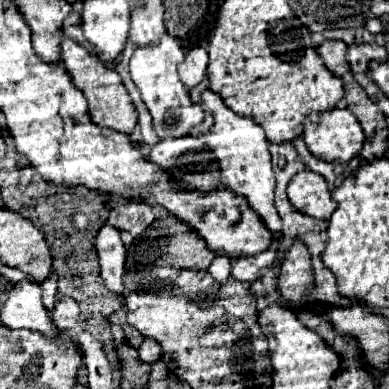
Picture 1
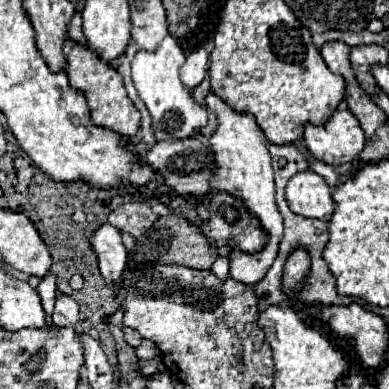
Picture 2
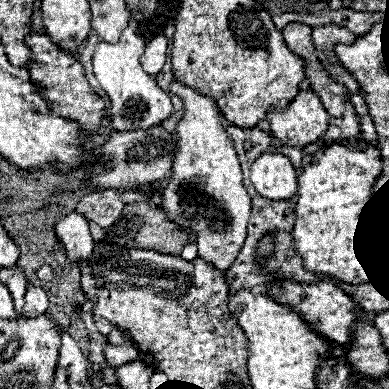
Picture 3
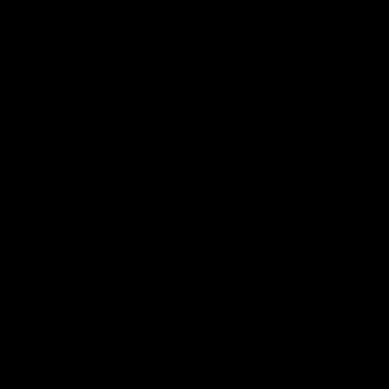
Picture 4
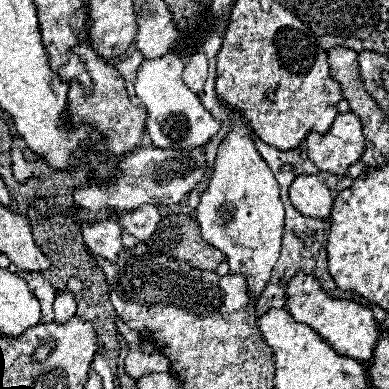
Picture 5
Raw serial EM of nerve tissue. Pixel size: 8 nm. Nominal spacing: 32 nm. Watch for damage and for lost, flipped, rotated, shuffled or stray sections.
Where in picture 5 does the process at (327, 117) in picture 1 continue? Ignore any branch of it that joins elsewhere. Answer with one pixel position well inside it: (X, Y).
(334, 153)

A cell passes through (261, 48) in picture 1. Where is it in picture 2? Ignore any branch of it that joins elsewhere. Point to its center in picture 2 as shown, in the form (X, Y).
(263, 63)

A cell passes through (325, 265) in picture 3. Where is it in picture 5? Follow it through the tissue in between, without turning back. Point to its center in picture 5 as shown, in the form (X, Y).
(372, 250)

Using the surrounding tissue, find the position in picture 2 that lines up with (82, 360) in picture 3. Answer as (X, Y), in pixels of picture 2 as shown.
(109, 371)

